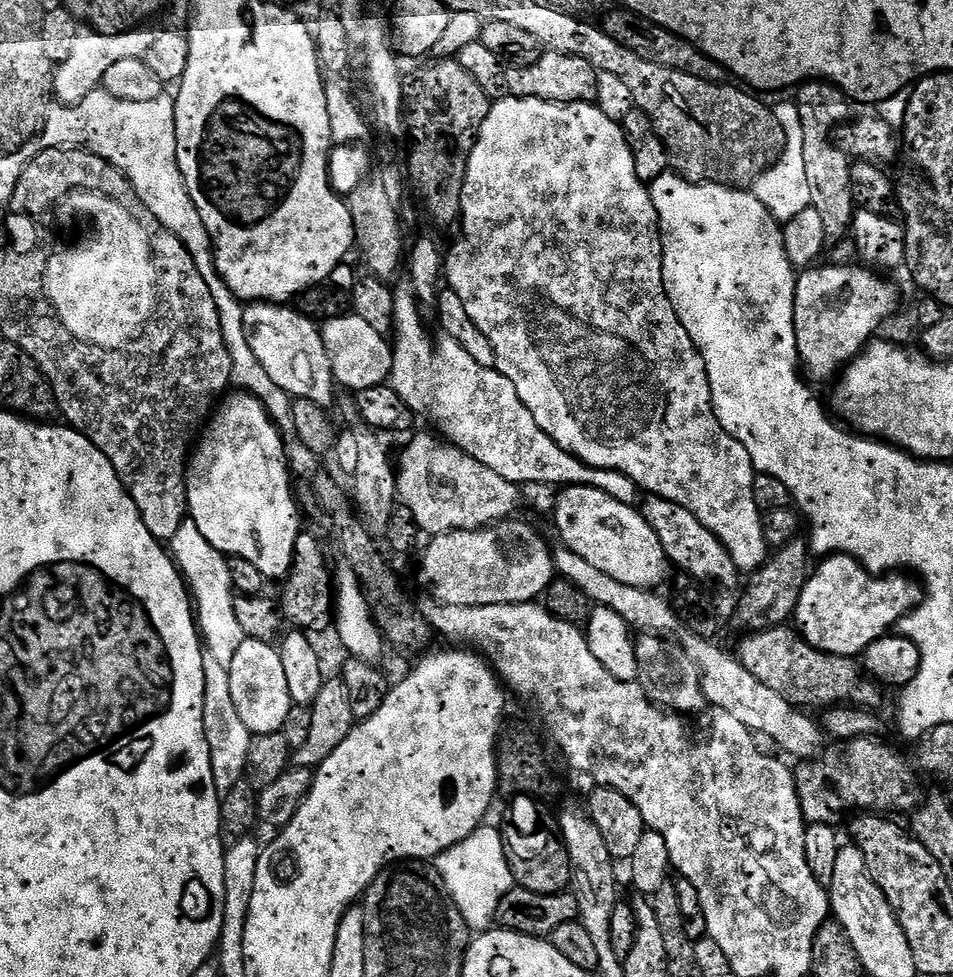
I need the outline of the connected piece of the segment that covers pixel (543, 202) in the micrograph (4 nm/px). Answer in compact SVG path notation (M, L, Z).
M511 94L497 99L476 132L476 141L468 159L458 213L459 228L460 237L446 252L447 287L462 298L462 306L466 306L470 322L474 322L474 326L486 334L494 350L496 371L514 382L518 398L522 398L526 410L534 414L534 422L538 422L541 430L554 438L562 450L577 456L582 462L602 470L626 474L626 478L635 482L637 489L644 491L645 488L645 493L678 502L678 506L686 506L690 514L694 514L694 518L698 518L698 522L702 522L702 526L706 526L706 530L710 530L710 534L714 534L718 542L726 546L734 566L741 573L751 574L763 566L770 555L770 546L764 537L761 510L754 502L752 487L758 473L752 467L750 454L746 454L746 446L726 434L718 422L712 405L706 362L694 346L686 326L682 326L668 297L664 285L664 242L657 228L652 194L649 185L641 182L634 170L634 158L623 127L617 121L606 118L606 114L602 114L602 110L592 102L556 104L552 100L538 98L522 100Z

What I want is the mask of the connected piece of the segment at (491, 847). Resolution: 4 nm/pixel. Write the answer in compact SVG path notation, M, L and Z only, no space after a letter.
M481 826L462 842L450 846L435 857L434 863L444 883L444 889L458 906L469 933L483 934L496 924L498 902L514 886L512 868L504 853L504 838L499 827Z

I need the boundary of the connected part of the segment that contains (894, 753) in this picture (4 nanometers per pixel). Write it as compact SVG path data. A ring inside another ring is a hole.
M857 738L843 745L840 753L825 751L819 758L797 763L794 768L798 802L802 806L802 814L808 824L835 825L851 808L871 810L876 814L892 814L888 812L911 813L921 807L920 784L912 773L912 764L904 760L904 756L896 748L876 740L880 738Z

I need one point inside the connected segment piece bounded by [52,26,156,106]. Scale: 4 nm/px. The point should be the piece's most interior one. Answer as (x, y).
(93, 53)

